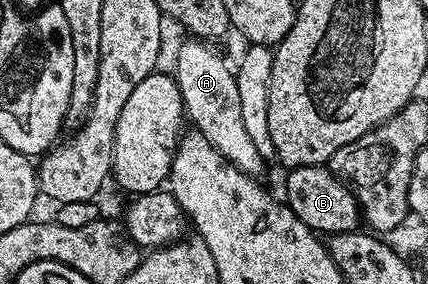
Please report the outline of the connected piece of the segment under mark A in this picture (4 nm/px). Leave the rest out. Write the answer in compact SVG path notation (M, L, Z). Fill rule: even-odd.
M188 39L176 53L174 76L182 91L187 120L196 124L193 125L195 132L202 134L227 161L234 163L246 175L259 178L266 159L258 155L258 147L254 147L243 123L233 66L228 66L212 48L211 44L203 40Z

